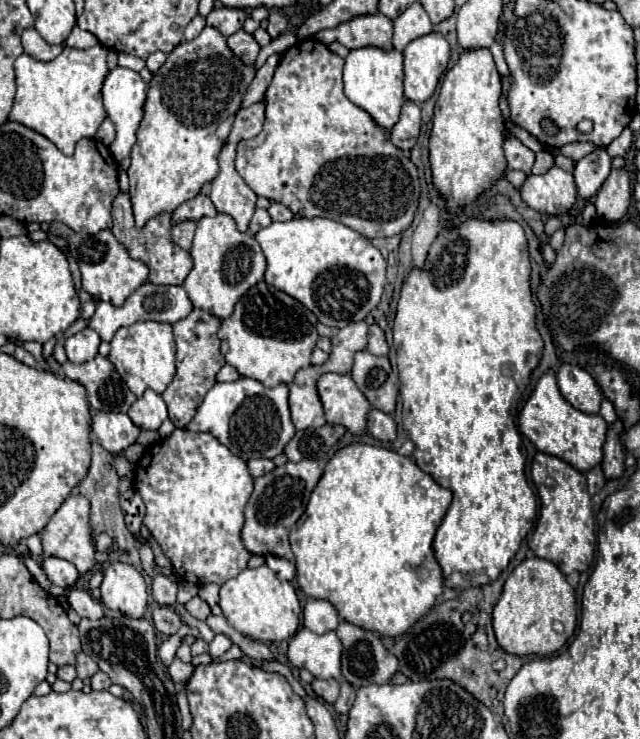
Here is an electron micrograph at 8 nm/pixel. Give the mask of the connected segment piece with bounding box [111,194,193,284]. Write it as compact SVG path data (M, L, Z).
M119 194L113 202L113 236L127 248L131 258L143 260L149 268L149 282L153 284L183 284L187 274L193 268L191 254L185 250L177 250L177 246L171 244L171 214L161 214L151 218L143 228L137 230L131 210L131 200L127 194Z

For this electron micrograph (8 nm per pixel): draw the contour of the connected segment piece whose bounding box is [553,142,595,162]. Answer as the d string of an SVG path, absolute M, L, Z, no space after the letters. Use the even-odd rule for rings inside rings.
M575 142L575 144L565 144L565 146L561 146L561 148L553 150L553 152L559 152L559 154L563 154L563 156L567 156L567 158L571 158L571 160L577 162L577 160L581 160L585 154L589 154L591 150L595 150L593 144Z

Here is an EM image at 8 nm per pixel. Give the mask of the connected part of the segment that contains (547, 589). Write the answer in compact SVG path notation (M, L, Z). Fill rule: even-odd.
M537 556L523 560L509 574L503 586L503 594L493 610L493 630L497 642L503 646L505 652L517 656L553 654L573 634L575 624L577 624L577 606L573 588L565 580L565 574L553 562ZM555 620L559 620L565 626L563 634L557 634L553 630Z

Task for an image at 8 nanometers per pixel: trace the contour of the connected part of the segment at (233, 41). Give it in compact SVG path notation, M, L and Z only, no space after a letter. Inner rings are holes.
M237 30L235 34L231 34L227 38L227 46L233 50L233 54L237 58L241 58L245 64L255 64L257 54L259 54L259 44L255 42L255 38L251 34L247 34L245 30Z

